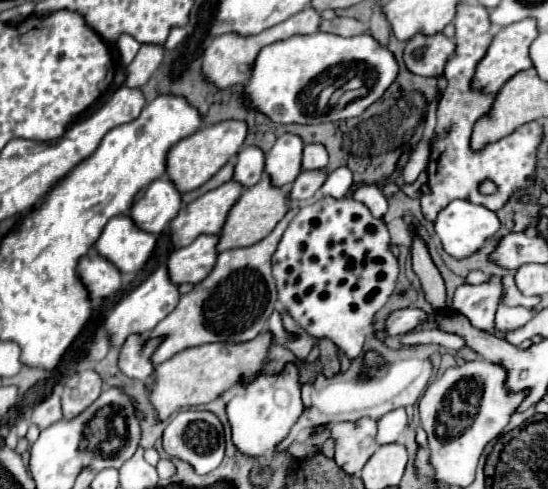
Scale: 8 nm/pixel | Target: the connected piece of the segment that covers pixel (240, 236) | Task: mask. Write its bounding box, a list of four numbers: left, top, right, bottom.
[218,175,288,251]

